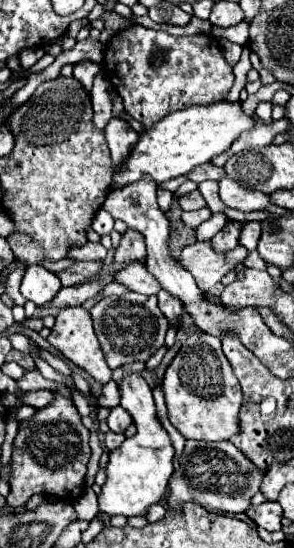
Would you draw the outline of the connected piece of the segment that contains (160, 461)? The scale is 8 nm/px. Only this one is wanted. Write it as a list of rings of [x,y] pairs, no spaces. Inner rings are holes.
[[[125,373],[119,385],[121,407],[131,413],[137,435],[125,439],[123,445],[109,453],[107,463],[107,481],[99,493],[99,511],[107,515],[123,515],[123,517],[145,517],[149,507],[161,503],[167,491],[167,483],[173,473],[173,447],[167,431],[161,427],[155,411],[155,401],[151,387],[139,373]]]

